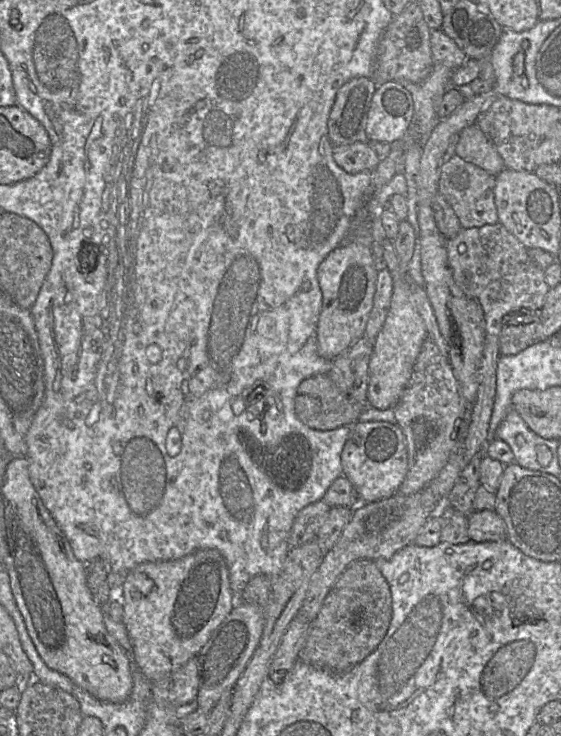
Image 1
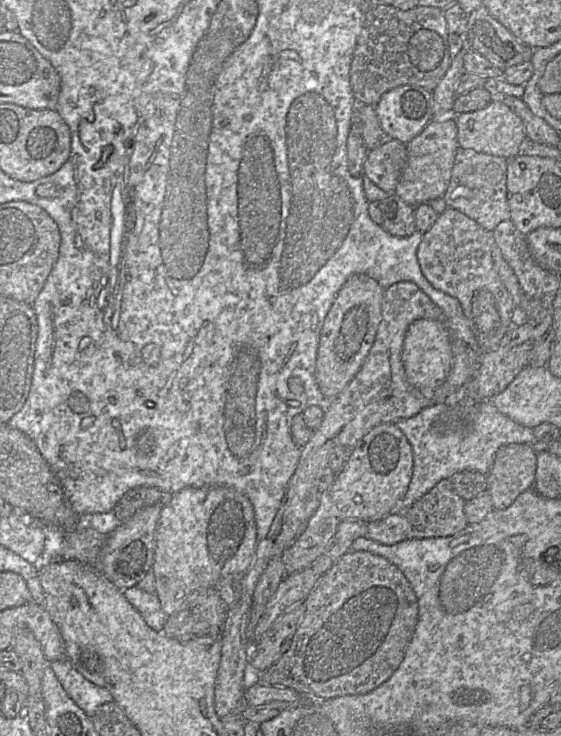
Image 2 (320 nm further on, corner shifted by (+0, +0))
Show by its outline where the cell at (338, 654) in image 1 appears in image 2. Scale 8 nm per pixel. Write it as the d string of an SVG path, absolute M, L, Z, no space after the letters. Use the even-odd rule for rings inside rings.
M348 551L315 584L304 601L305 613L289 648L266 670L257 684L286 687L324 699L365 694L386 681L403 661L418 619L417 597L404 574L382 556Z

